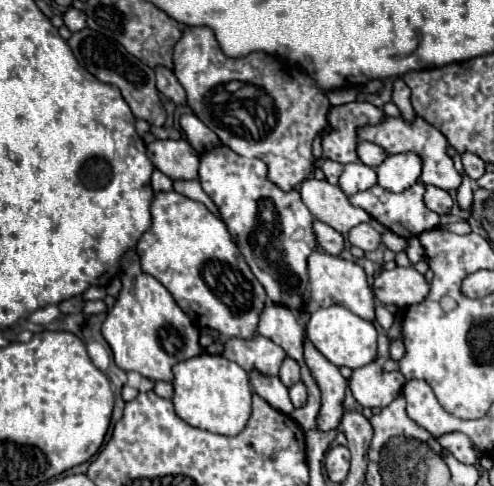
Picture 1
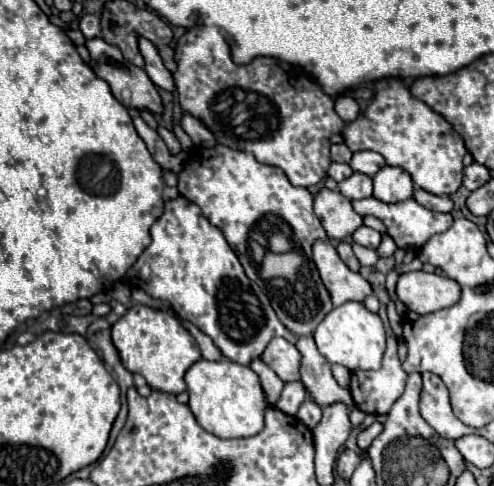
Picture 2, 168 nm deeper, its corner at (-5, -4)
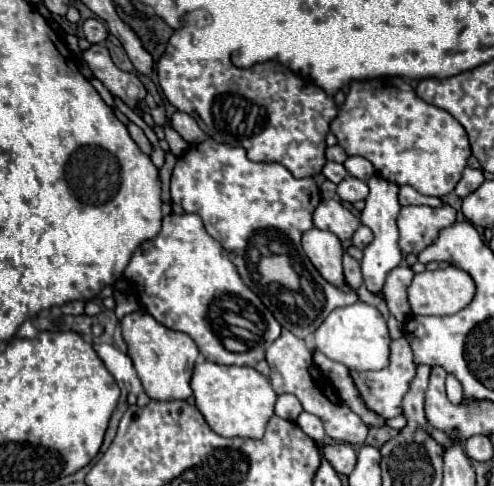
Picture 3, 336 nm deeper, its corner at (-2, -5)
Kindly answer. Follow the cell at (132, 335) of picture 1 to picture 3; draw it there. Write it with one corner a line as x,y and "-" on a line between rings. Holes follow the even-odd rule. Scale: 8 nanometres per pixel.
146,310
126,314
122,320
122,336
128,344
128,356
134,362
144,392
154,400
186,400
192,396
190,376
198,358
198,348
184,332
176,332
160,324

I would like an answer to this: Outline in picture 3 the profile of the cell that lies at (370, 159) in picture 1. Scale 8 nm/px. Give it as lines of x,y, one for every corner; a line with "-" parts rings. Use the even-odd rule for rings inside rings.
348,156
348,160
344,162
344,166
346,166
346,170
348,170
350,176
360,178
360,180
364,180
364,182
374,174
372,162
368,162
368,160
362,158
362,156

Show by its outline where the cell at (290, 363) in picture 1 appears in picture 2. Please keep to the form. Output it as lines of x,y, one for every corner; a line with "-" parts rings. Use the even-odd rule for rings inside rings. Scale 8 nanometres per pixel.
287,383
285,387
283,387
283,391
281,391
281,397
279,397
279,401
275,403
275,407
279,409
279,411
283,411
283,413
287,413
287,415
295,415
297,413
297,409
299,409
299,405
303,403
307,399
307,391
305,391
305,387
301,385
301,383

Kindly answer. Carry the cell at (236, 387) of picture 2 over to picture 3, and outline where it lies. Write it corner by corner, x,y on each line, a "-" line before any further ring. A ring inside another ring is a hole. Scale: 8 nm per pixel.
198,362
190,380
196,408
208,422
208,426
224,438
260,438
264,428
274,414
276,392
272,390
268,378
264,378
254,368
240,366
220,366
214,362

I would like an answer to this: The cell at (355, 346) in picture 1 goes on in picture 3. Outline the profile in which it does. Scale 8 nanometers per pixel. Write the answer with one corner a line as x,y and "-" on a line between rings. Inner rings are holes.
356,302
352,306
336,308
330,312
330,316
320,324
320,328
314,332
314,344
316,350
326,354
330,360
344,364
350,370
382,370
388,366
388,328
380,312
366,304

